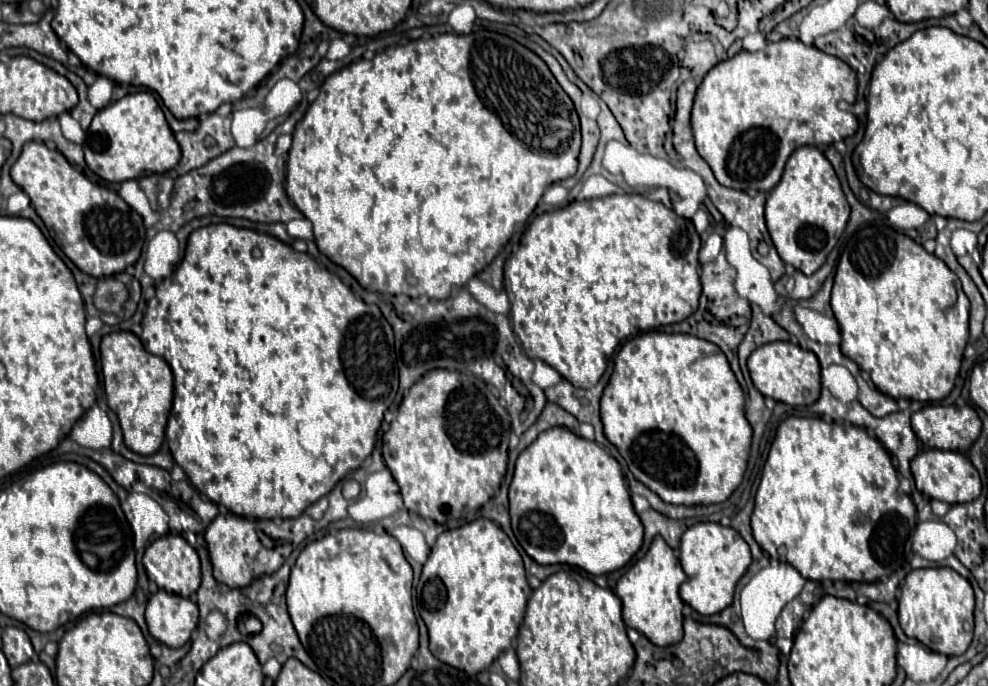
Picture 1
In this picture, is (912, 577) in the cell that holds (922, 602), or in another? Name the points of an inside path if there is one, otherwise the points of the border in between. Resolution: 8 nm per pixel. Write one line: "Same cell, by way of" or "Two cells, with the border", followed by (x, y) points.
Same cell, by way of (920, 588)

